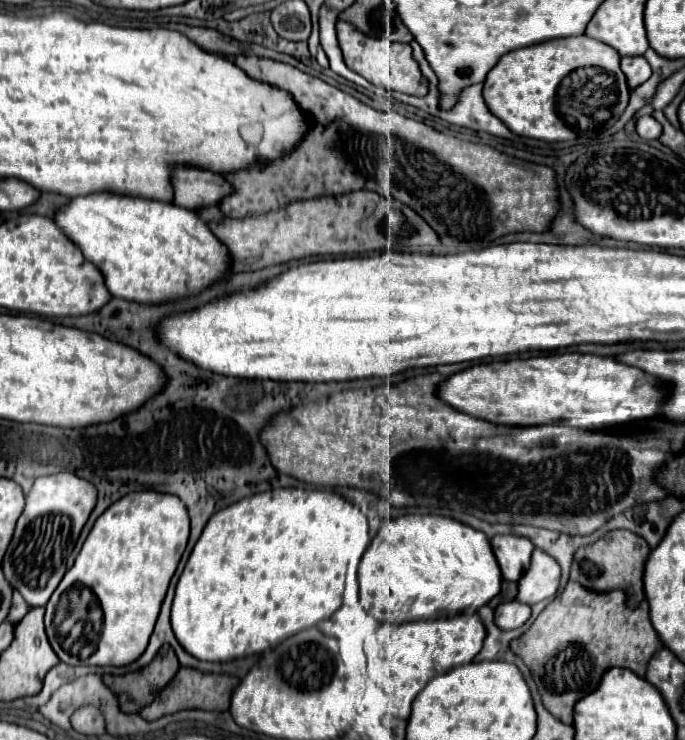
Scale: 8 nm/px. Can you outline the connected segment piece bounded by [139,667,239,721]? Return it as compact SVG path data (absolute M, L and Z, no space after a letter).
M181 667L177 671L177 675L169 681L169 685L153 699L153 703L145 705L139 715L147 721L153 721L153 719L159 719L163 715L169 715L169 713L175 713L175 711L181 711L181 709L207 709L207 711L227 711L229 709L229 699L231 699L231 693L233 689L237 687L239 679L233 677L233 675L215 675L215 673L201 673L197 669L187 669L187 667Z

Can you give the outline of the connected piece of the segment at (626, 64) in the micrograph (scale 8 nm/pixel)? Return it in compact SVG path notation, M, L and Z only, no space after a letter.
M637 55L637 57L621 57L621 69L627 77L627 83L629 87L637 87L641 83L645 83L651 75L651 67L649 63L645 61L643 55Z

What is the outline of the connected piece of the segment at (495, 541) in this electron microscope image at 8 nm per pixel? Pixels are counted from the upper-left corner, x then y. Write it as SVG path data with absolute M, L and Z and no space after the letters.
M495 535L491 537L491 547L497 557L505 581L517 581L529 567L533 545L525 537L517 535Z

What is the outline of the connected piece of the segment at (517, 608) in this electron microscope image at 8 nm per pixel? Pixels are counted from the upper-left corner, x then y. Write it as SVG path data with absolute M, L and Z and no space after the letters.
M509 601L509 603L501 603L495 609L495 623L501 629L517 629L521 627L531 615L531 607L523 605L519 601Z

